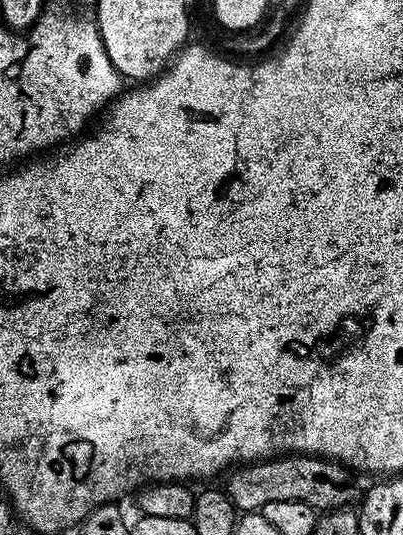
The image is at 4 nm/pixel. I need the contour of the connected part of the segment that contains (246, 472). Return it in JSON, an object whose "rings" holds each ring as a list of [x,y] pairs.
{"rings":[[[282,453],[276,457],[246,462],[230,470],[228,475],[229,480],[223,484],[223,490],[241,513],[260,512],[261,507],[271,501],[303,501],[319,513],[324,513],[348,508],[352,504],[349,502],[358,498],[357,487],[349,476],[352,475],[350,468],[316,455]]]}

